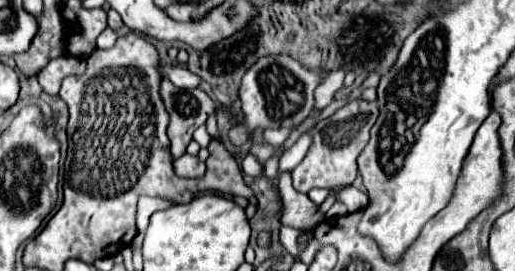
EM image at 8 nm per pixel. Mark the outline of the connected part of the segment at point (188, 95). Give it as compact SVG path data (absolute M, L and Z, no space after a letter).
M166 79L160 83L160 97L170 115L168 137L172 143L172 155L178 159L186 153L194 129L214 113L214 101L204 93L202 87L180 89Z

